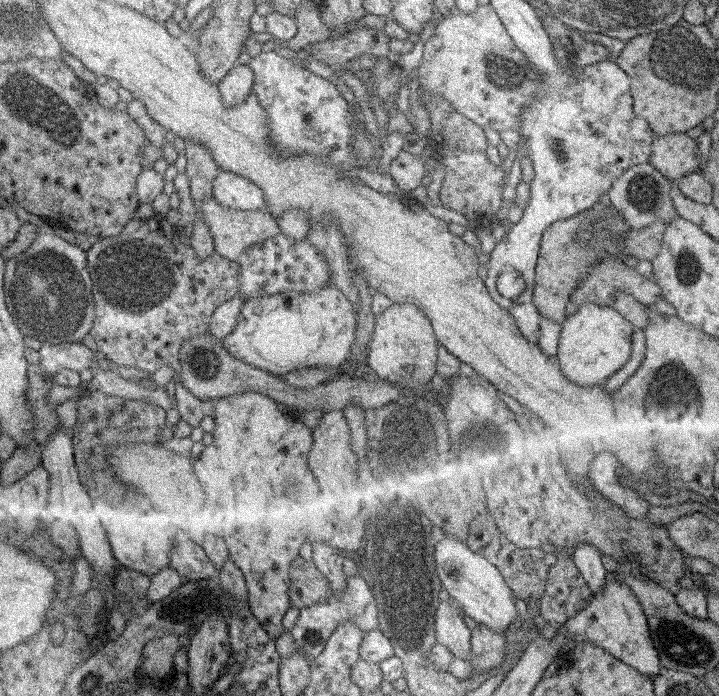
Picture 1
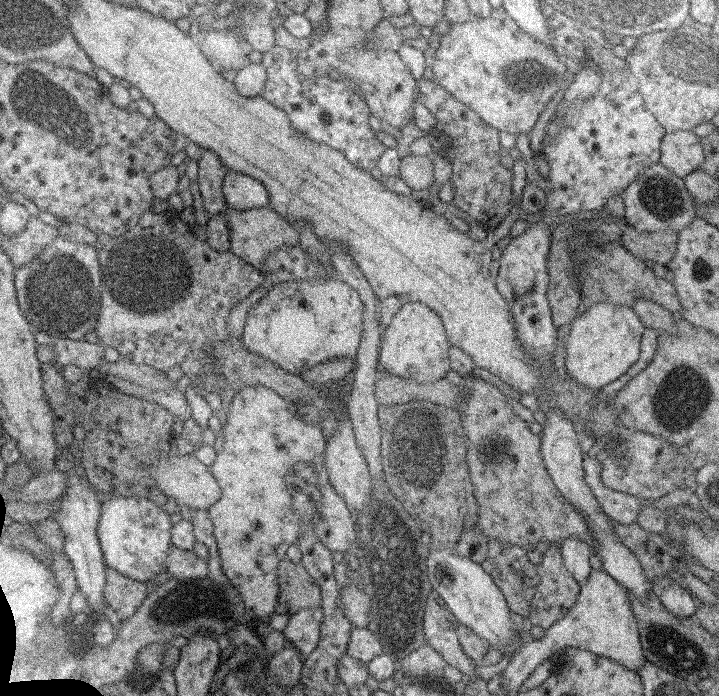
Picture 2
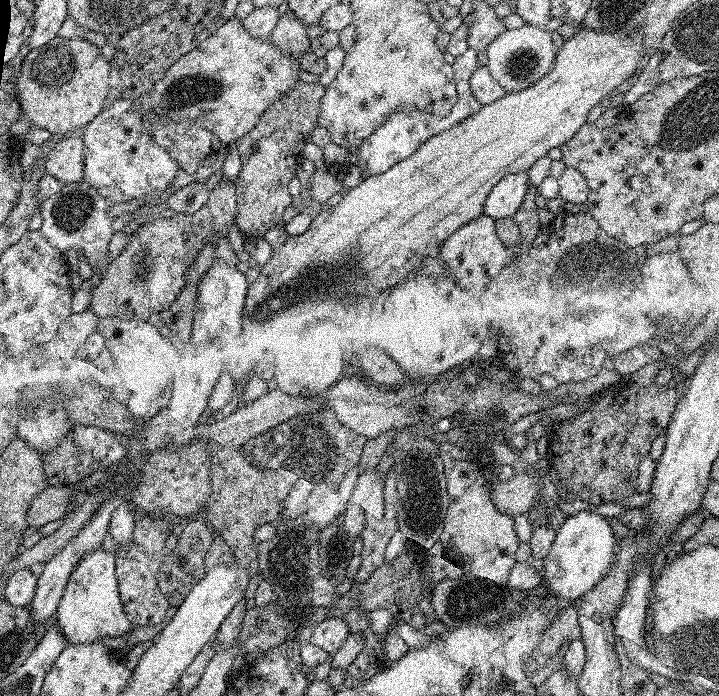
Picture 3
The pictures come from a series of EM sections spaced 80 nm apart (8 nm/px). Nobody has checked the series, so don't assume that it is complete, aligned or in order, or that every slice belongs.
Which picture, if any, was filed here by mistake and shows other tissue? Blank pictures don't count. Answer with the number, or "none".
none

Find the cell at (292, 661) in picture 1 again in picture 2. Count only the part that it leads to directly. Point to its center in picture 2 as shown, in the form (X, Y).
(287, 665)

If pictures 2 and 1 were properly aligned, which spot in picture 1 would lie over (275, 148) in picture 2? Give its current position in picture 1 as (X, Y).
(264, 149)

